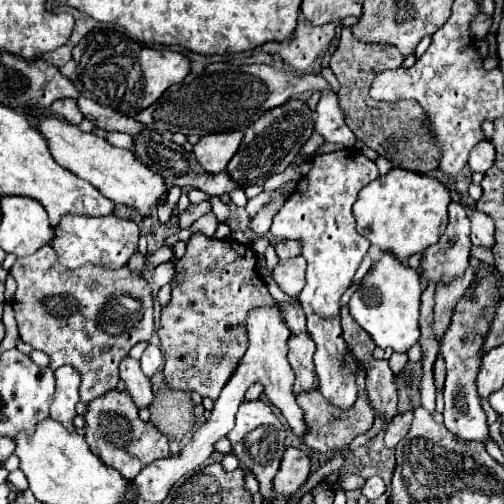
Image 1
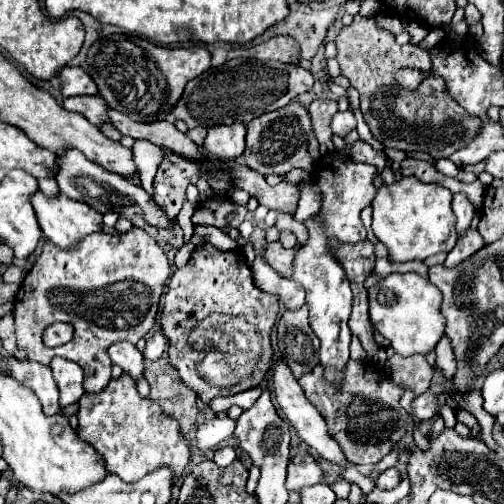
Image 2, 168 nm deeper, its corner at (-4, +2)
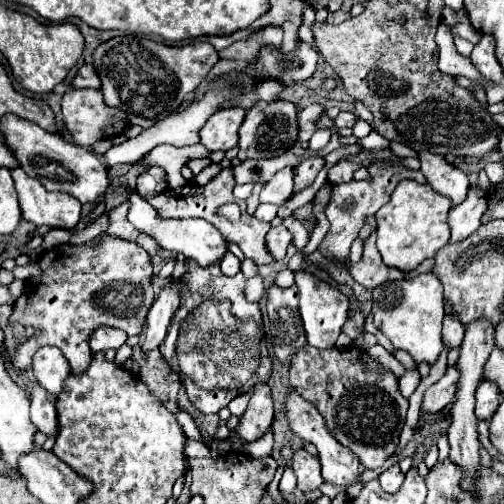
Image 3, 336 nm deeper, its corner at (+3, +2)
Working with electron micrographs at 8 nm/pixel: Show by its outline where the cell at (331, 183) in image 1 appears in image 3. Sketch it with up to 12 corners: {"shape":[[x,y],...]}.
{"shape":[[295,272],[307,344],[333,348],[347,296]]}

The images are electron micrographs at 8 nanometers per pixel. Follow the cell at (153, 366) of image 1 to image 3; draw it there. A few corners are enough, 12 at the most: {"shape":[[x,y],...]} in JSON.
{"shape":[[169,280],[147,314],[141,348],[149,352],[161,344],[181,294]]}

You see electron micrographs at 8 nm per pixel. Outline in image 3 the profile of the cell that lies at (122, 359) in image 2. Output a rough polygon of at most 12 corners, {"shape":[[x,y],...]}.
{"shape":[[97,328],[89,338],[91,352],[117,350],[125,332],[117,328]]}

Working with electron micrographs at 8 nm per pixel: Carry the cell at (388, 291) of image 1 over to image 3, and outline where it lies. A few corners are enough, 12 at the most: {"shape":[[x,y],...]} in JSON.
{"shape":[[433,272],[373,288],[373,322],[429,366],[443,350]]}

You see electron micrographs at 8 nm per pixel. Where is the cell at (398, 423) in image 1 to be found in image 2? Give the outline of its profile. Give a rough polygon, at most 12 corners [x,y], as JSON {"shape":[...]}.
{"shape":[[432,392],[416,396],[412,412],[418,420],[430,420],[438,412]]}

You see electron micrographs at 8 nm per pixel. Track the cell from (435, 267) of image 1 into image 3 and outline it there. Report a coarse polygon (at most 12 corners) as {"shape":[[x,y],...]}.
{"shape":[[427,150],[417,152],[433,190],[453,204],[465,200],[469,180],[461,168]]}

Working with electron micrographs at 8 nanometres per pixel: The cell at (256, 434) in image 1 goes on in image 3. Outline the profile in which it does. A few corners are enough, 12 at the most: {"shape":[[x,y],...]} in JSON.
{"shape":[[255,384],[237,434],[259,440],[273,422],[271,390]]}

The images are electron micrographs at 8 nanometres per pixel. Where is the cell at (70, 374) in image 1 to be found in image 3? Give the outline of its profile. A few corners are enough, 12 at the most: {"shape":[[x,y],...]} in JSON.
{"shape":[[57,348],[33,356],[33,374],[51,396],[63,390],[69,362]]}

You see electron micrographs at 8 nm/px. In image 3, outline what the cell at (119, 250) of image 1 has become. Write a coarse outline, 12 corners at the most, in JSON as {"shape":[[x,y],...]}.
{"shape":[[11,168],[23,218],[75,228],[81,202]]}

